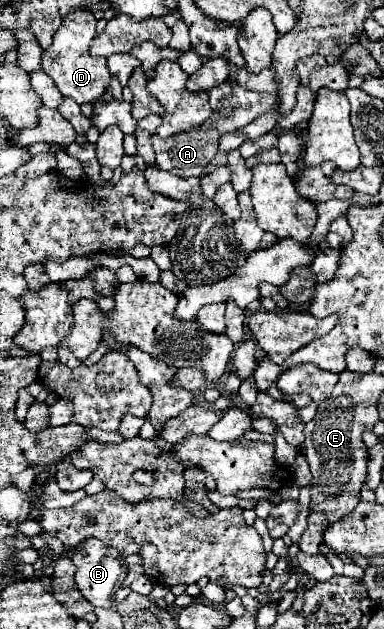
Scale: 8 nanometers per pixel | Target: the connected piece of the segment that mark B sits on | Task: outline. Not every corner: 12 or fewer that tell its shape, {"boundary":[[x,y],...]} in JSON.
{"boundary":[[99,539],[71,553],[75,583],[97,607],[111,607],[127,565]]}

